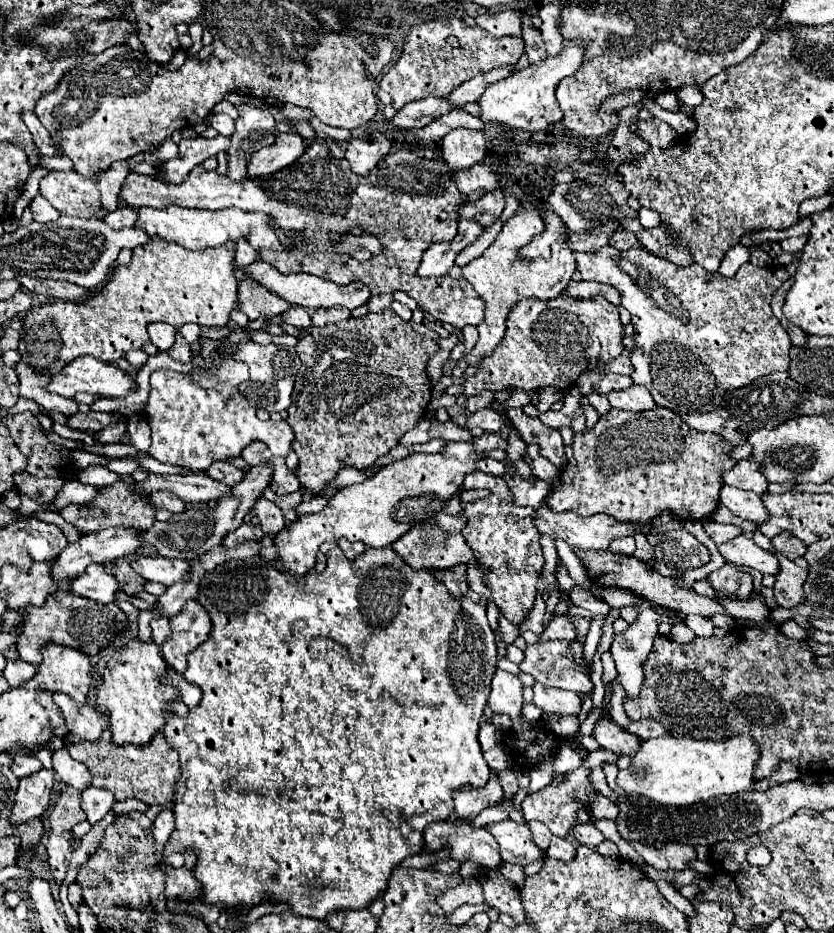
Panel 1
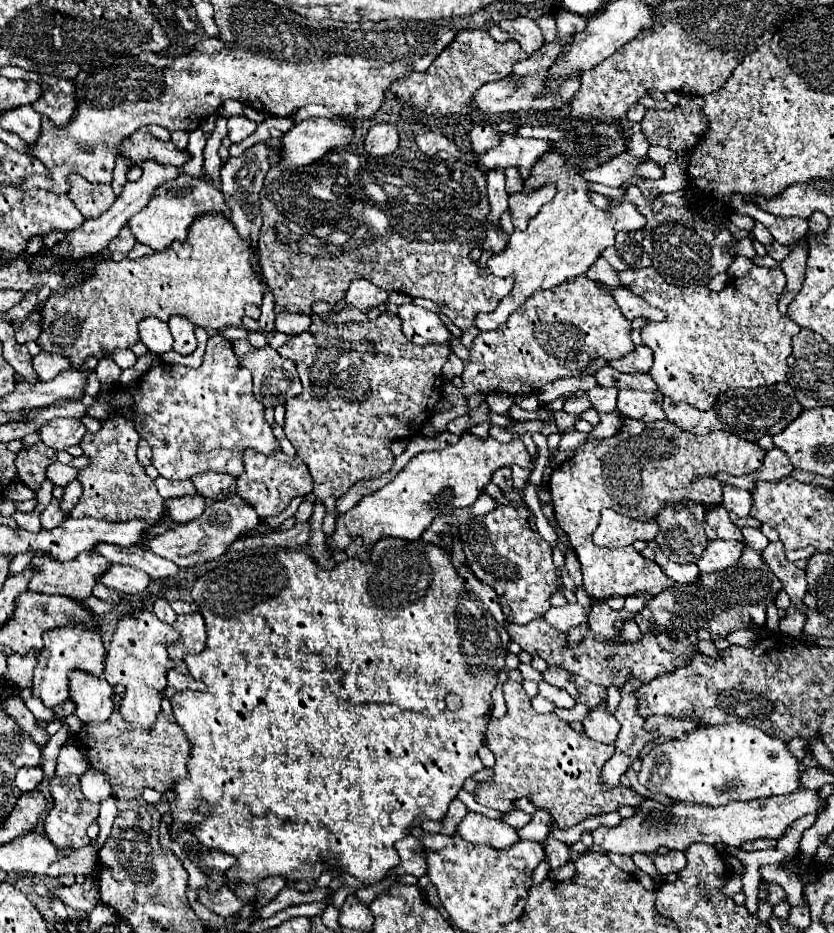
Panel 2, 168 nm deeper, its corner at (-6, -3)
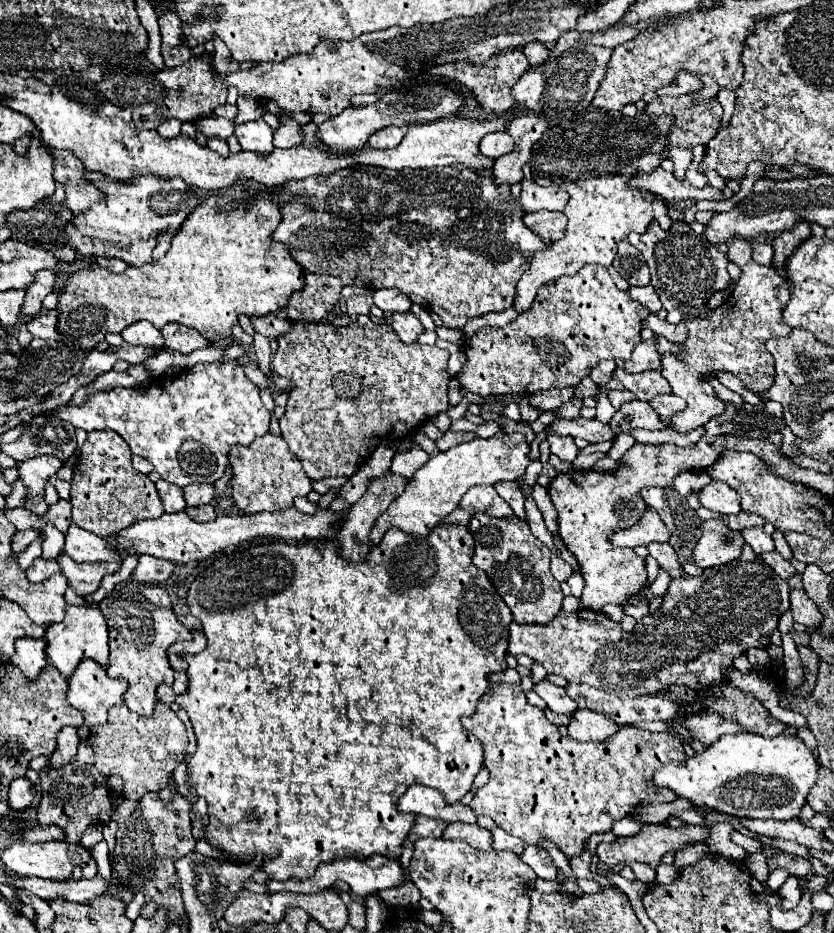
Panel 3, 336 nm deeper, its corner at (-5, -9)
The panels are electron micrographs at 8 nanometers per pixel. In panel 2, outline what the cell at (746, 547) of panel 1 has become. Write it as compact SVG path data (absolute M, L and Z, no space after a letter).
M710 540L702 558L698 560L698 568L700 572L716 572L716 570L726 570L728 566L734 566L740 556L742 556L742 548L744 544L742 542L736 542L736 540L730 540L730 542L724 542L724 540Z

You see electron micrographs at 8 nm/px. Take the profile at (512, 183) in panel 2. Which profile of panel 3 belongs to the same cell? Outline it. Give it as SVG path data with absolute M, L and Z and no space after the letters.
M521 180L521 204L527 212L537 210L563 210L567 204L567 192L559 186L539 186L533 180Z

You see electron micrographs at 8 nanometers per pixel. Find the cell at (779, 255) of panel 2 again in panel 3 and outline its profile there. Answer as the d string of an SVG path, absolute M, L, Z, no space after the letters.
M755 242L755 244L753 244L753 260L755 260L757 264L771 266L771 264L773 264L773 248L771 248L771 244Z

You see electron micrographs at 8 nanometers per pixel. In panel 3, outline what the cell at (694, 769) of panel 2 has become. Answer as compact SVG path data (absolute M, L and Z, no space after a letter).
M727 734L717 742L707 746L703 752L687 758L685 762L665 764L665 768L655 770L653 784L673 790L677 796L689 800L693 806L707 806L719 812L727 812L737 818L773 818L773 820L791 820L799 816L799 810L807 798L809 788L817 780L817 760L807 750L799 736L779 734L775 738L763 738L759 734Z

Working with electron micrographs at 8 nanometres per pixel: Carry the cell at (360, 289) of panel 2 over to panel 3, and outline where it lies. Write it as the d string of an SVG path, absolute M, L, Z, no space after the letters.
M377 290L375 292L375 306L381 308L383 312L407 312L411 308L409 296L401 294L399 290Z

